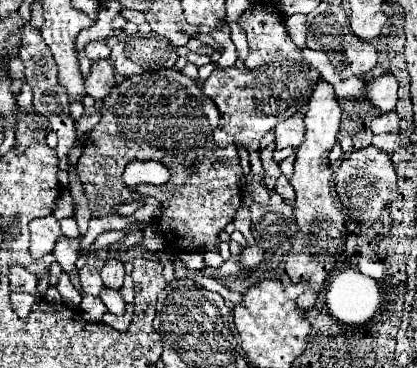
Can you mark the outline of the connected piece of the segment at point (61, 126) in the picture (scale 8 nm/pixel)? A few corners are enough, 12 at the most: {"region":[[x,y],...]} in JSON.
{"region":[[24,24],[20,58],[34,108],[58,134],[58,158],[76,144],[66,88],[38,28]]}

